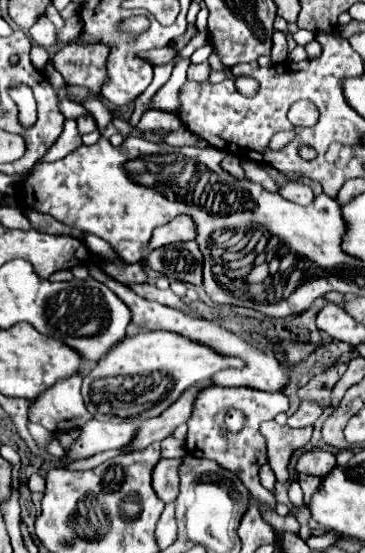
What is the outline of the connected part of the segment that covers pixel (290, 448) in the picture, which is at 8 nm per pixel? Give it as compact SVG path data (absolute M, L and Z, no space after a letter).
M264 422L260 426L268 444L268 464L274 470L278 482L288 482L288 464L296 450L304 450L312 436L312 427L301 429L278 428L276 422Z

